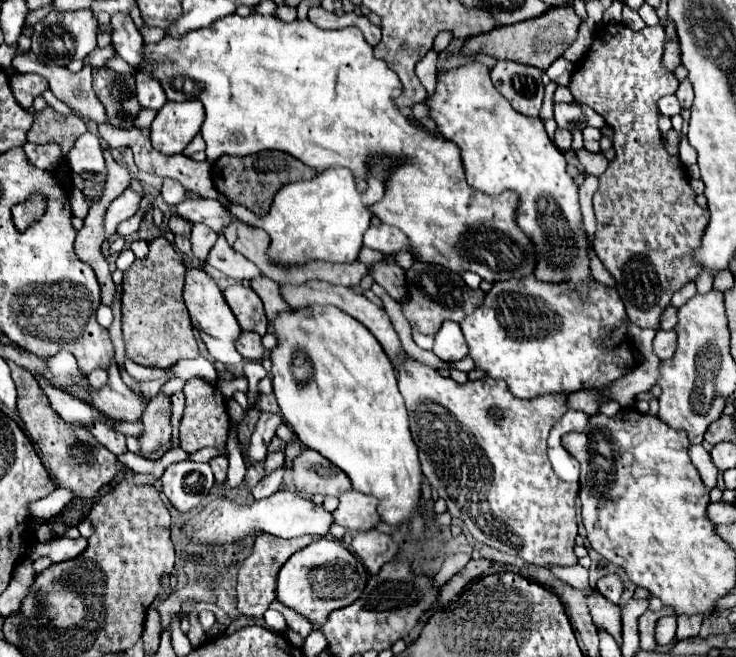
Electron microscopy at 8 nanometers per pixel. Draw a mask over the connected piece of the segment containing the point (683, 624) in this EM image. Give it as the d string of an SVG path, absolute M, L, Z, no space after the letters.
M680 615L678 617L678 633L676 633L676 639L690 639L690 637L696 637L700 633L700 625L702 625L702 615Z

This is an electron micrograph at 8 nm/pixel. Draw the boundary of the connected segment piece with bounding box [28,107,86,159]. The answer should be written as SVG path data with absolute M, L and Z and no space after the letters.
M46 107L36 119L32 129L28 131L28 141L32 143L60 143L64 159L72 149L74 141L86 133L86 125L78 115L60 115L52 107Z

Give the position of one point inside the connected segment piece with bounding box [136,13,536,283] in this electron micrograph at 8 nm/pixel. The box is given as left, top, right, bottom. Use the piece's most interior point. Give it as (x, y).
(265, 84)

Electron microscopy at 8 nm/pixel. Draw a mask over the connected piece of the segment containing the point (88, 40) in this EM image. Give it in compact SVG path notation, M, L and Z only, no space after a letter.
M78 9L78 11L50 11L42 23L46 27L62 25L74 37L74 59L86 59L90 51L96 49L96 17L92 9Z

